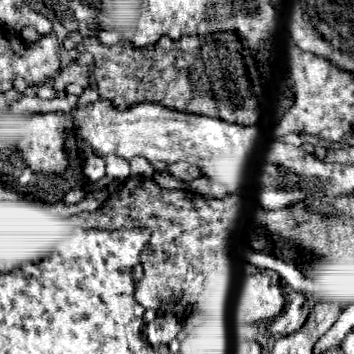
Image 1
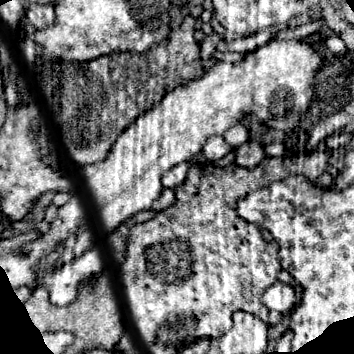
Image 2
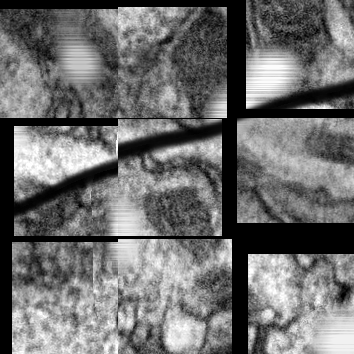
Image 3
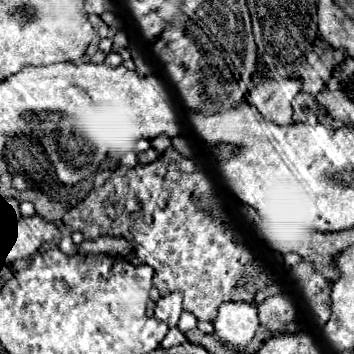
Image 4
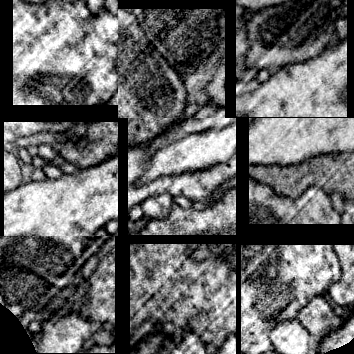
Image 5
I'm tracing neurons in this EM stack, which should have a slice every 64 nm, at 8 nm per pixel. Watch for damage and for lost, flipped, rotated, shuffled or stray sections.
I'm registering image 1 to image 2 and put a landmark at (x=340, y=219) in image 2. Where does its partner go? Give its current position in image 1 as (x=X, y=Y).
(x=62, y=296)

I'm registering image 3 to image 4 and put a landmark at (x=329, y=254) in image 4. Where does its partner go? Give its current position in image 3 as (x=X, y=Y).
(x=341, y=259)

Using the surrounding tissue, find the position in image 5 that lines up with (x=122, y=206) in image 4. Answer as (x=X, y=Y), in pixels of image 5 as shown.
(x=140, y=281)

